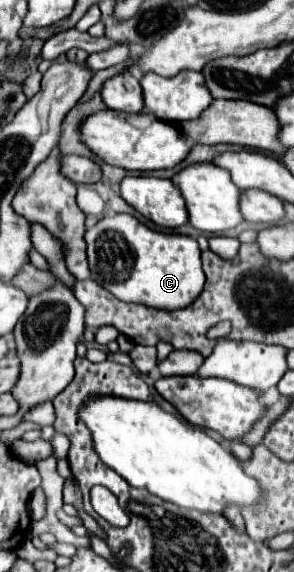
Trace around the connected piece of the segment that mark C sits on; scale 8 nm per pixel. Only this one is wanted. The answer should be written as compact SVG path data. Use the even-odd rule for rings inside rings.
M131 214L101 218L85 232L91 280L99 282L121 302L145 304L161 310L189 306L203 290L201 252L191 236L163 234L147 228Z

